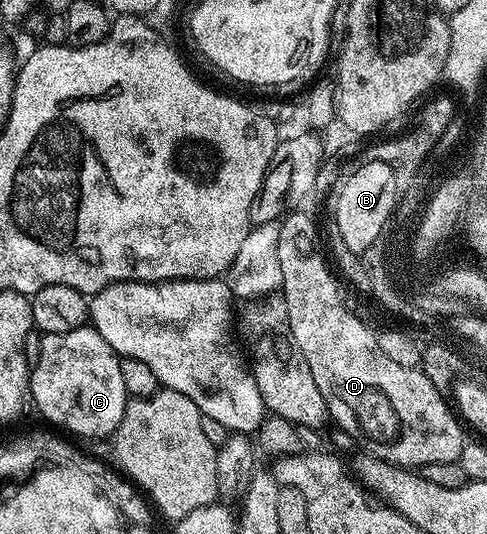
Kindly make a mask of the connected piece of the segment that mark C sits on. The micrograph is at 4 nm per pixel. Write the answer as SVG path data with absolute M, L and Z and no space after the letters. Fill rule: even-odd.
M92 326L67 334L44 334L41 344L39 362L31 368L27 389L31 404L33 400L51 423L74 432L78 438L112 437L127 403L123 374L119 371L121 357Z

